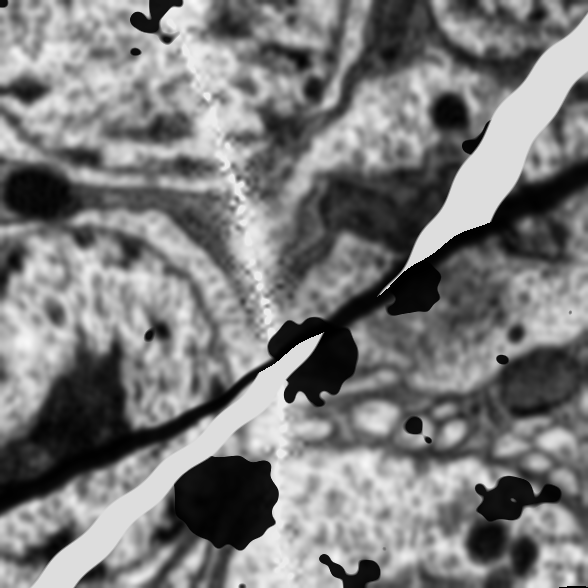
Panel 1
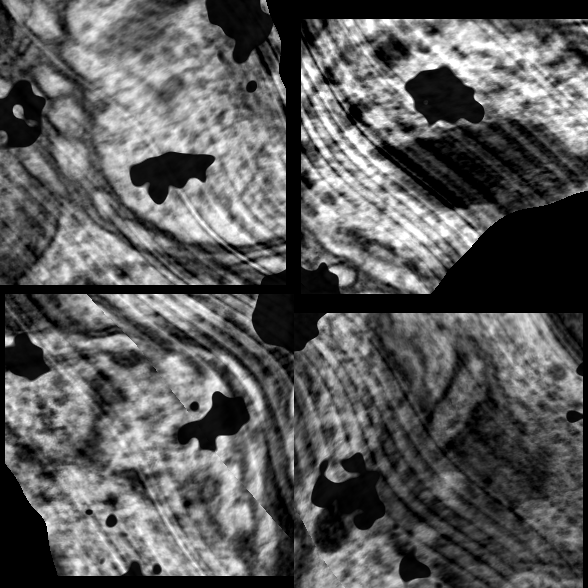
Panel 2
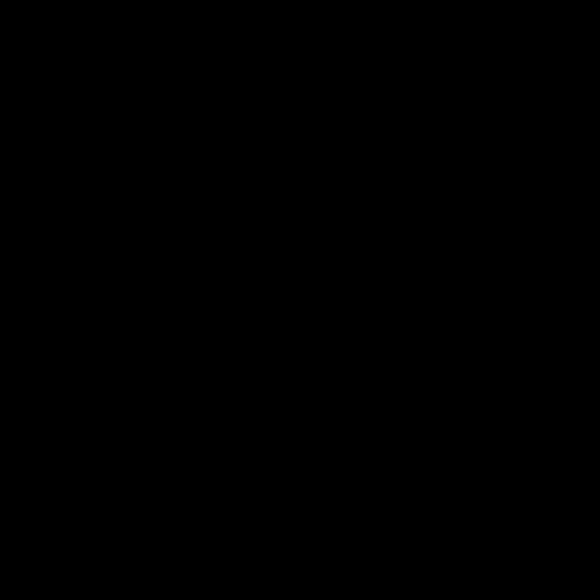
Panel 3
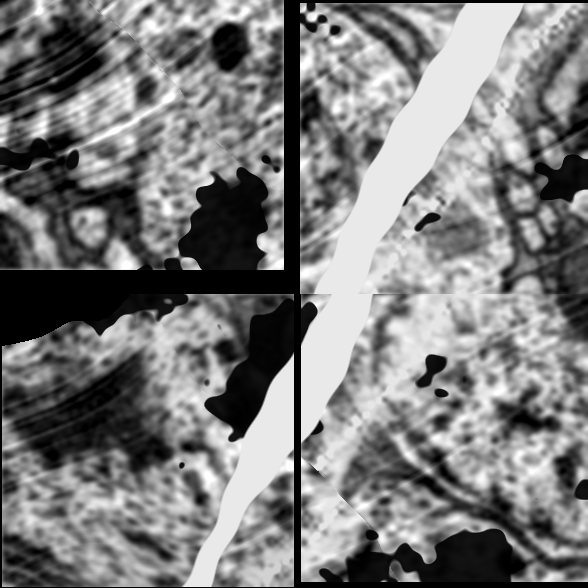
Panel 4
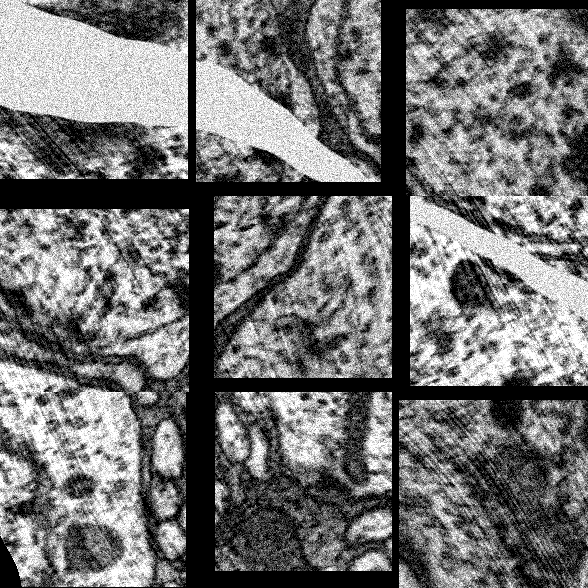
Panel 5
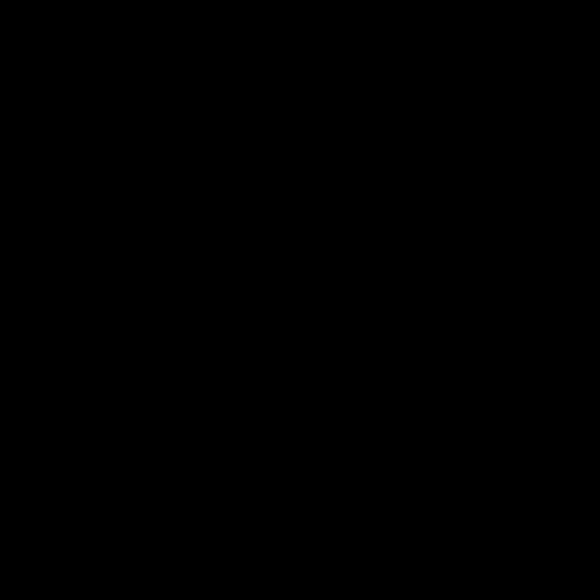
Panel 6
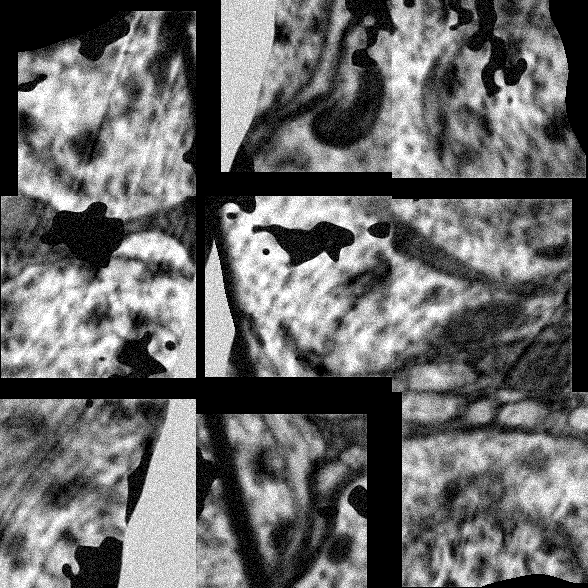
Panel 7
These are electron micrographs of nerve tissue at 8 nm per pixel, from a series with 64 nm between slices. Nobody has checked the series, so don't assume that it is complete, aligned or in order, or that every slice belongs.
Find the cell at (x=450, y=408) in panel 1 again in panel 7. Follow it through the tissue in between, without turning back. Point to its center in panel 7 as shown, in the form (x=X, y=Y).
(x=519, y=392)

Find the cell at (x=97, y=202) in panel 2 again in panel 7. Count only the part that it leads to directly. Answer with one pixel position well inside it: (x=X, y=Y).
(x=355, y=458)

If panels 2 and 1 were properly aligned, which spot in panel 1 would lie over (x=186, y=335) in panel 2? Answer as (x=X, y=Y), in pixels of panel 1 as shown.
(x=276, y=151)

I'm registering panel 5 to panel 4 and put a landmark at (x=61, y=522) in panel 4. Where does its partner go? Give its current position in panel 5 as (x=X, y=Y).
(x=80, y=277)

